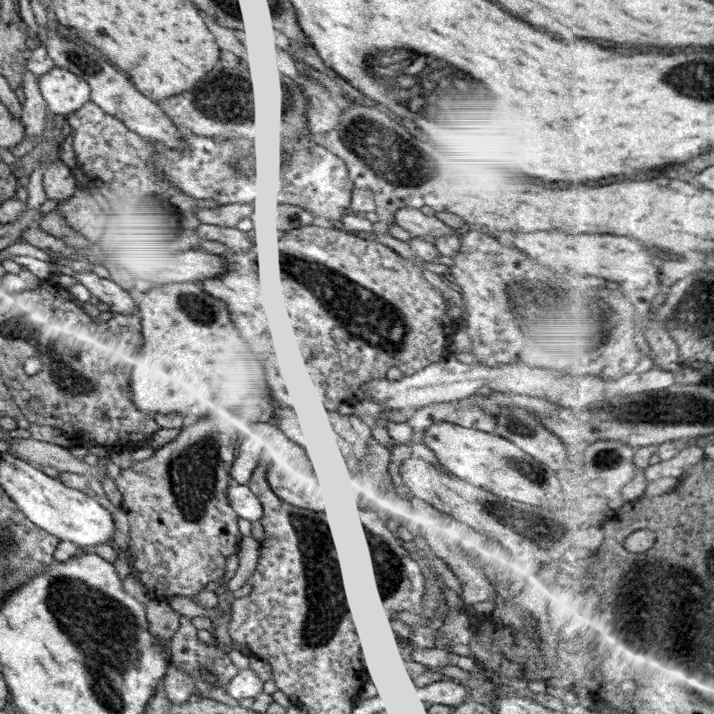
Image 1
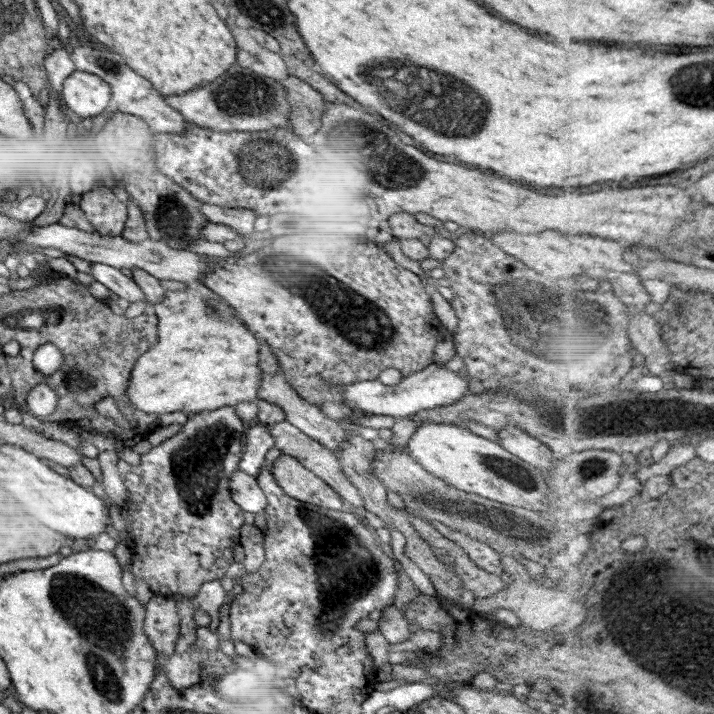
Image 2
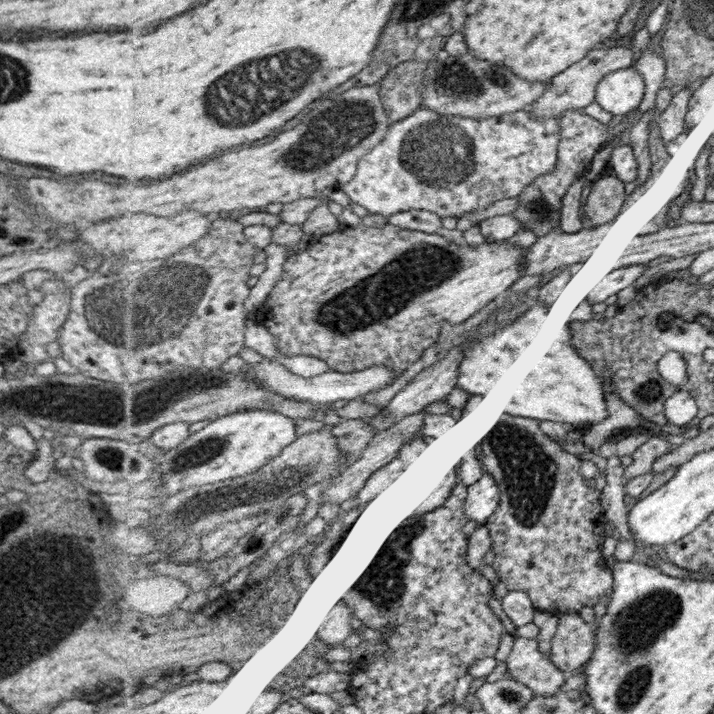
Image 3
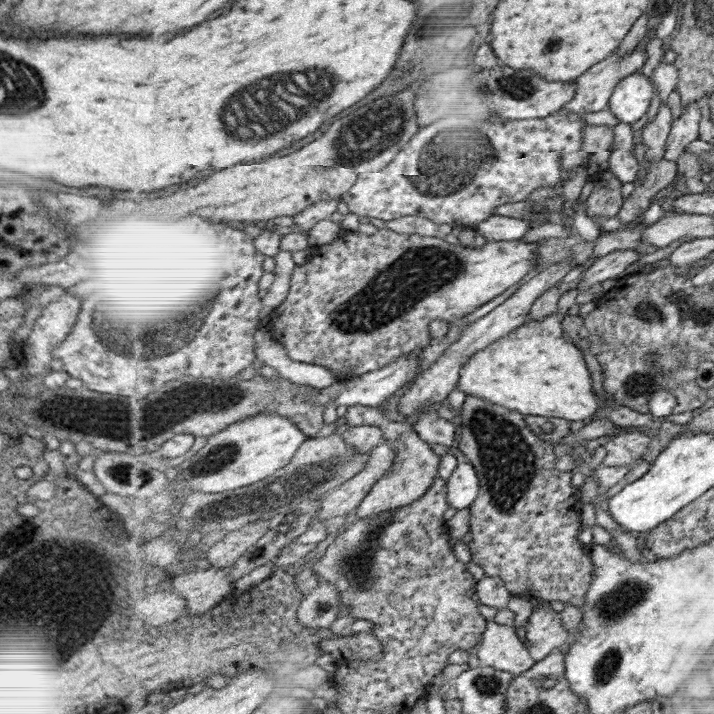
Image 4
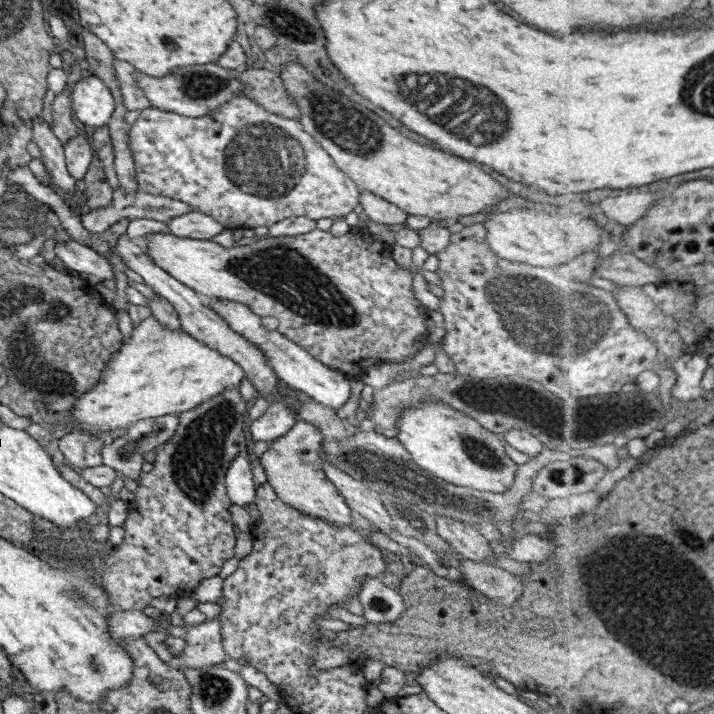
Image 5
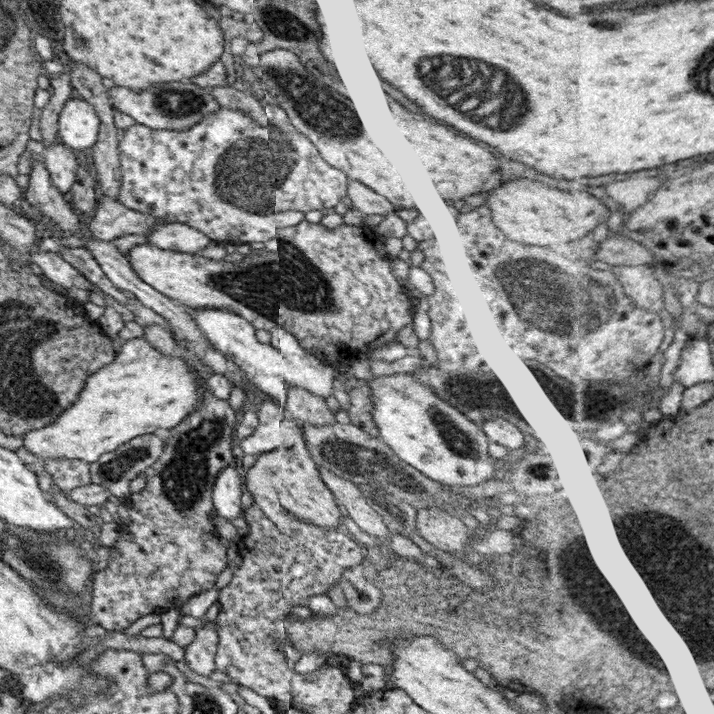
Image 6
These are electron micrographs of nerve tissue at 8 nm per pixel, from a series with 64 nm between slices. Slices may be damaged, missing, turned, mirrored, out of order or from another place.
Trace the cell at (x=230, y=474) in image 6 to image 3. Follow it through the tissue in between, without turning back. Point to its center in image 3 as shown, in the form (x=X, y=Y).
(x=482, y=499)

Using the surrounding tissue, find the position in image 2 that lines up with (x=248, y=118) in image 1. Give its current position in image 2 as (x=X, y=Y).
(x=265, y=119)

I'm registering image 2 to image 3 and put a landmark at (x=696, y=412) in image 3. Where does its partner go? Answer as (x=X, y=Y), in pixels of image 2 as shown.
(x=26, y=405)

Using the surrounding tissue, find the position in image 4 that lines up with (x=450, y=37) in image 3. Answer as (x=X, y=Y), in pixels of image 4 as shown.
(x=475, y=49)

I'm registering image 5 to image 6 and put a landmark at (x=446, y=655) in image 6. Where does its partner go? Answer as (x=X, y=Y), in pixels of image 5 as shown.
(x=465, y=658)

